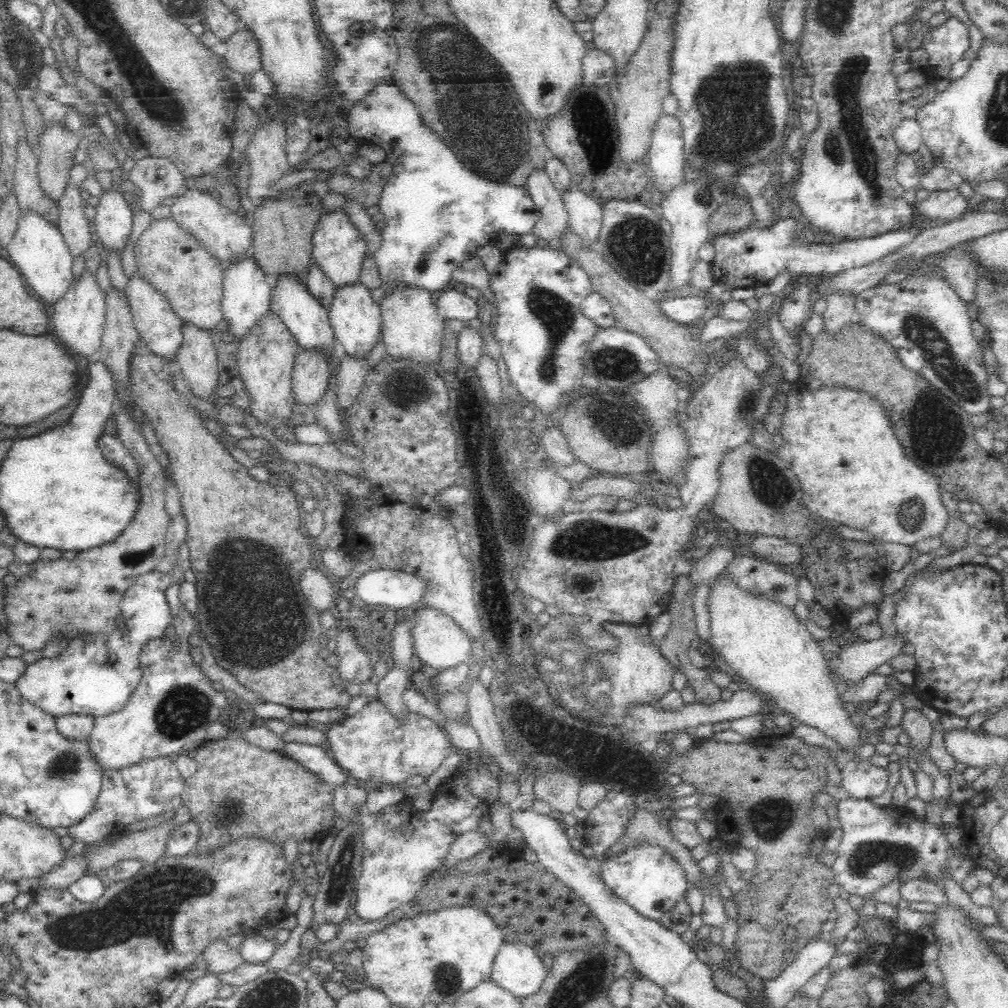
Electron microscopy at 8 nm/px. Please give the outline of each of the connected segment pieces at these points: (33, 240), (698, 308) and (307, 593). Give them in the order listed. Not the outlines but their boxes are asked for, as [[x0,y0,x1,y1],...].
[[7,211,74,306],[658,294,709,325],[300,566,337,612]]

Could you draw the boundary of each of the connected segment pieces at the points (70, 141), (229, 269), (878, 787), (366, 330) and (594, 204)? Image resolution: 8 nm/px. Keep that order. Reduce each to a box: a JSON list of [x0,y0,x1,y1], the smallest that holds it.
[[38,122,79,206],[221,255,273,342],[842,758,890,799],[328,281,381,359],[562,186,602,247]]

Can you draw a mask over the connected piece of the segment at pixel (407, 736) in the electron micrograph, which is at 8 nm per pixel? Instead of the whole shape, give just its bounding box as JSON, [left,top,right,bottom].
[326,700,454,790]

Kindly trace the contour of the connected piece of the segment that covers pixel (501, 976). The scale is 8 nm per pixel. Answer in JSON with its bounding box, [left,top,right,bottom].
[492,943,548,1000]

